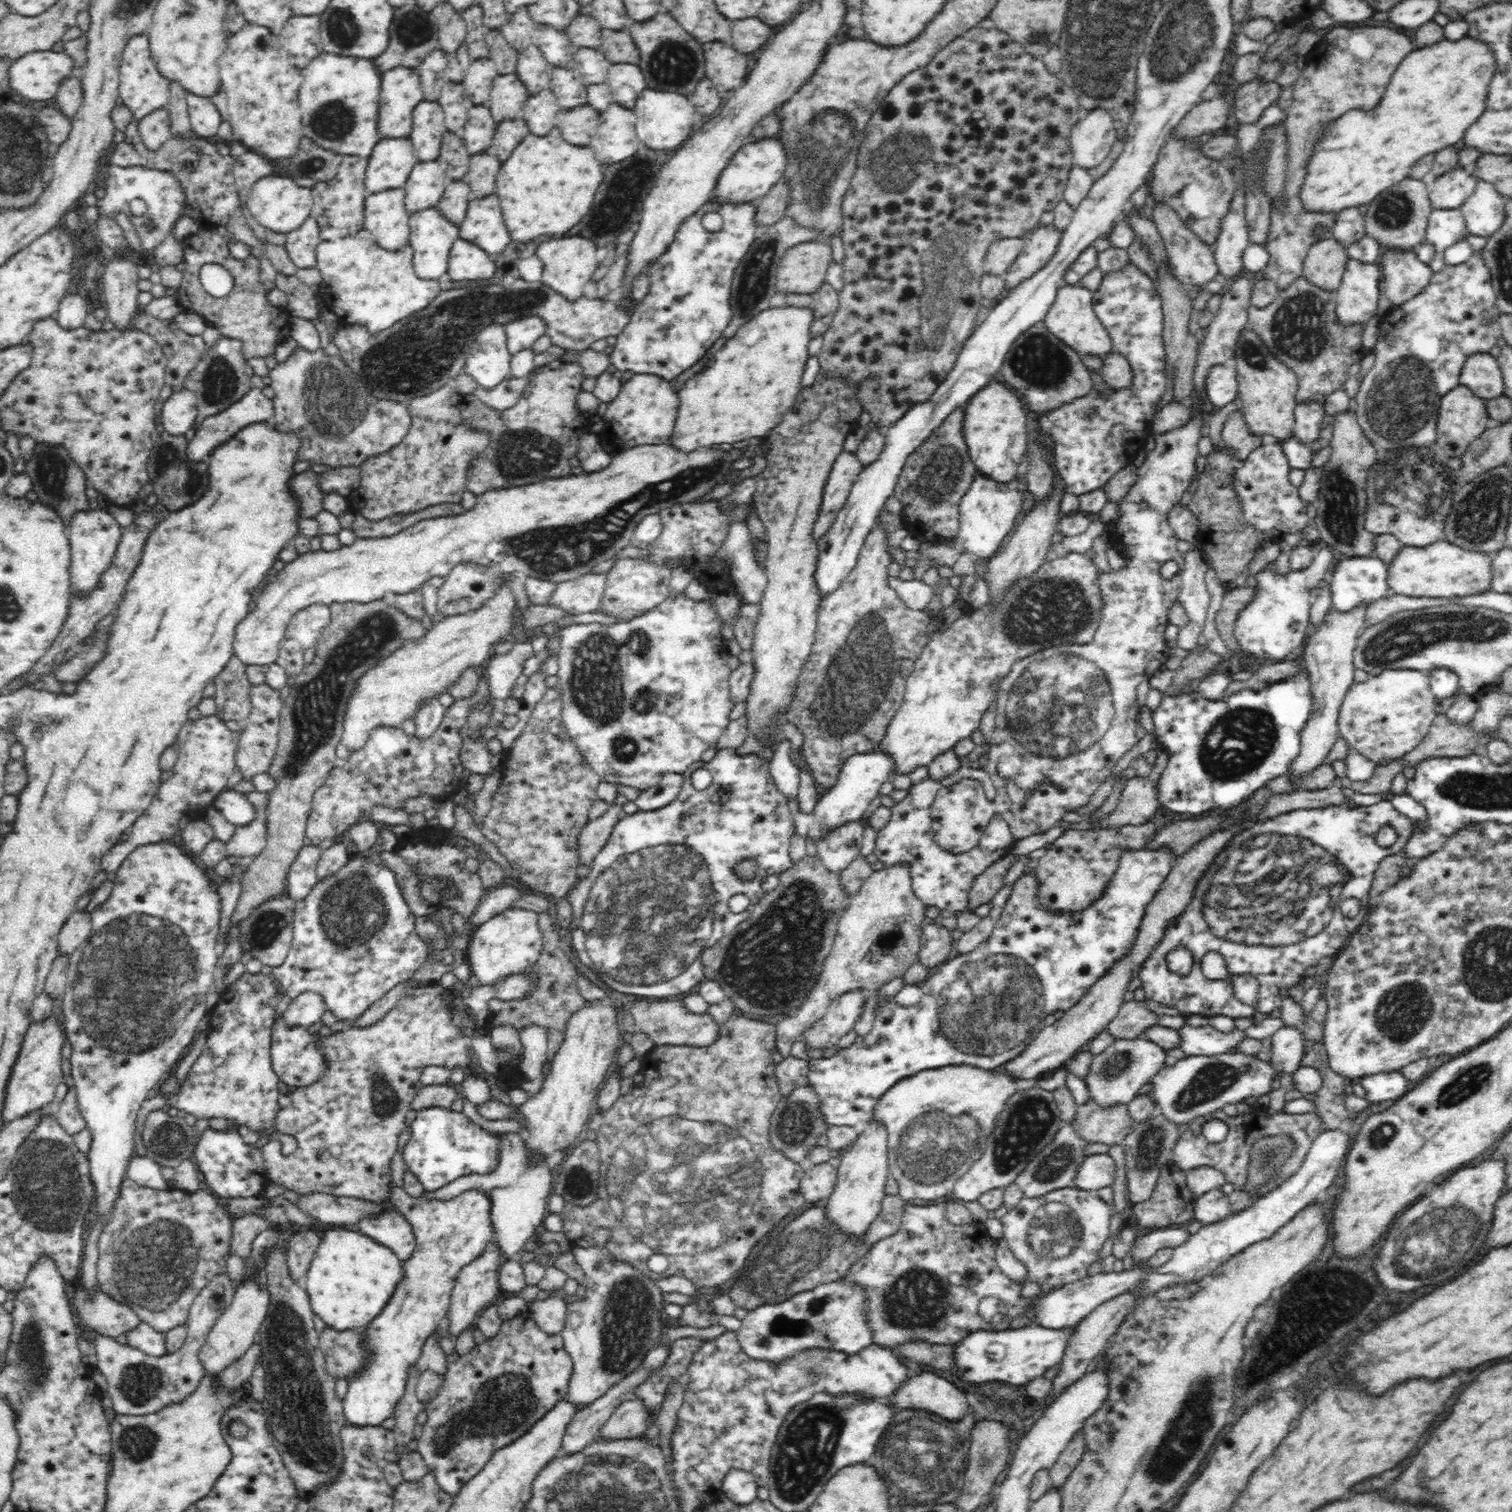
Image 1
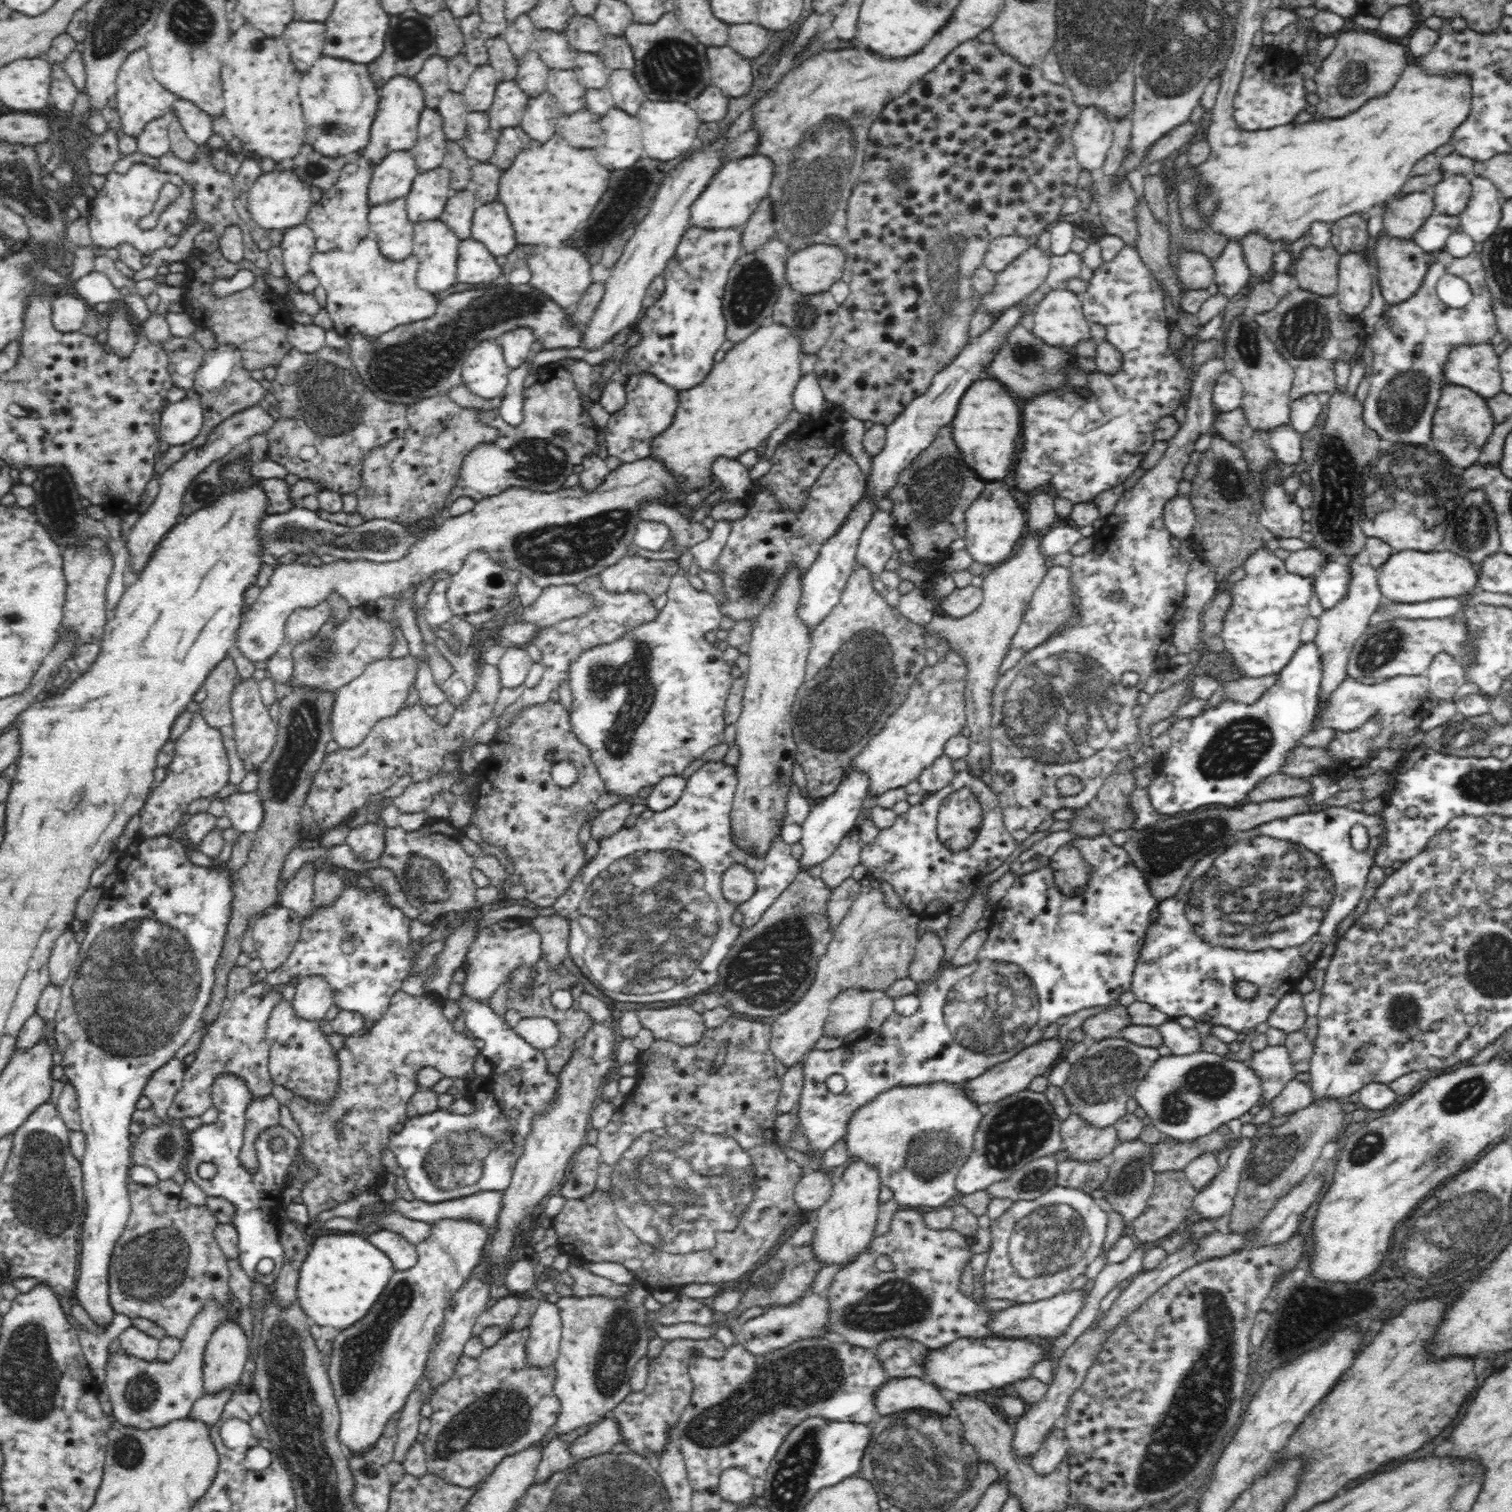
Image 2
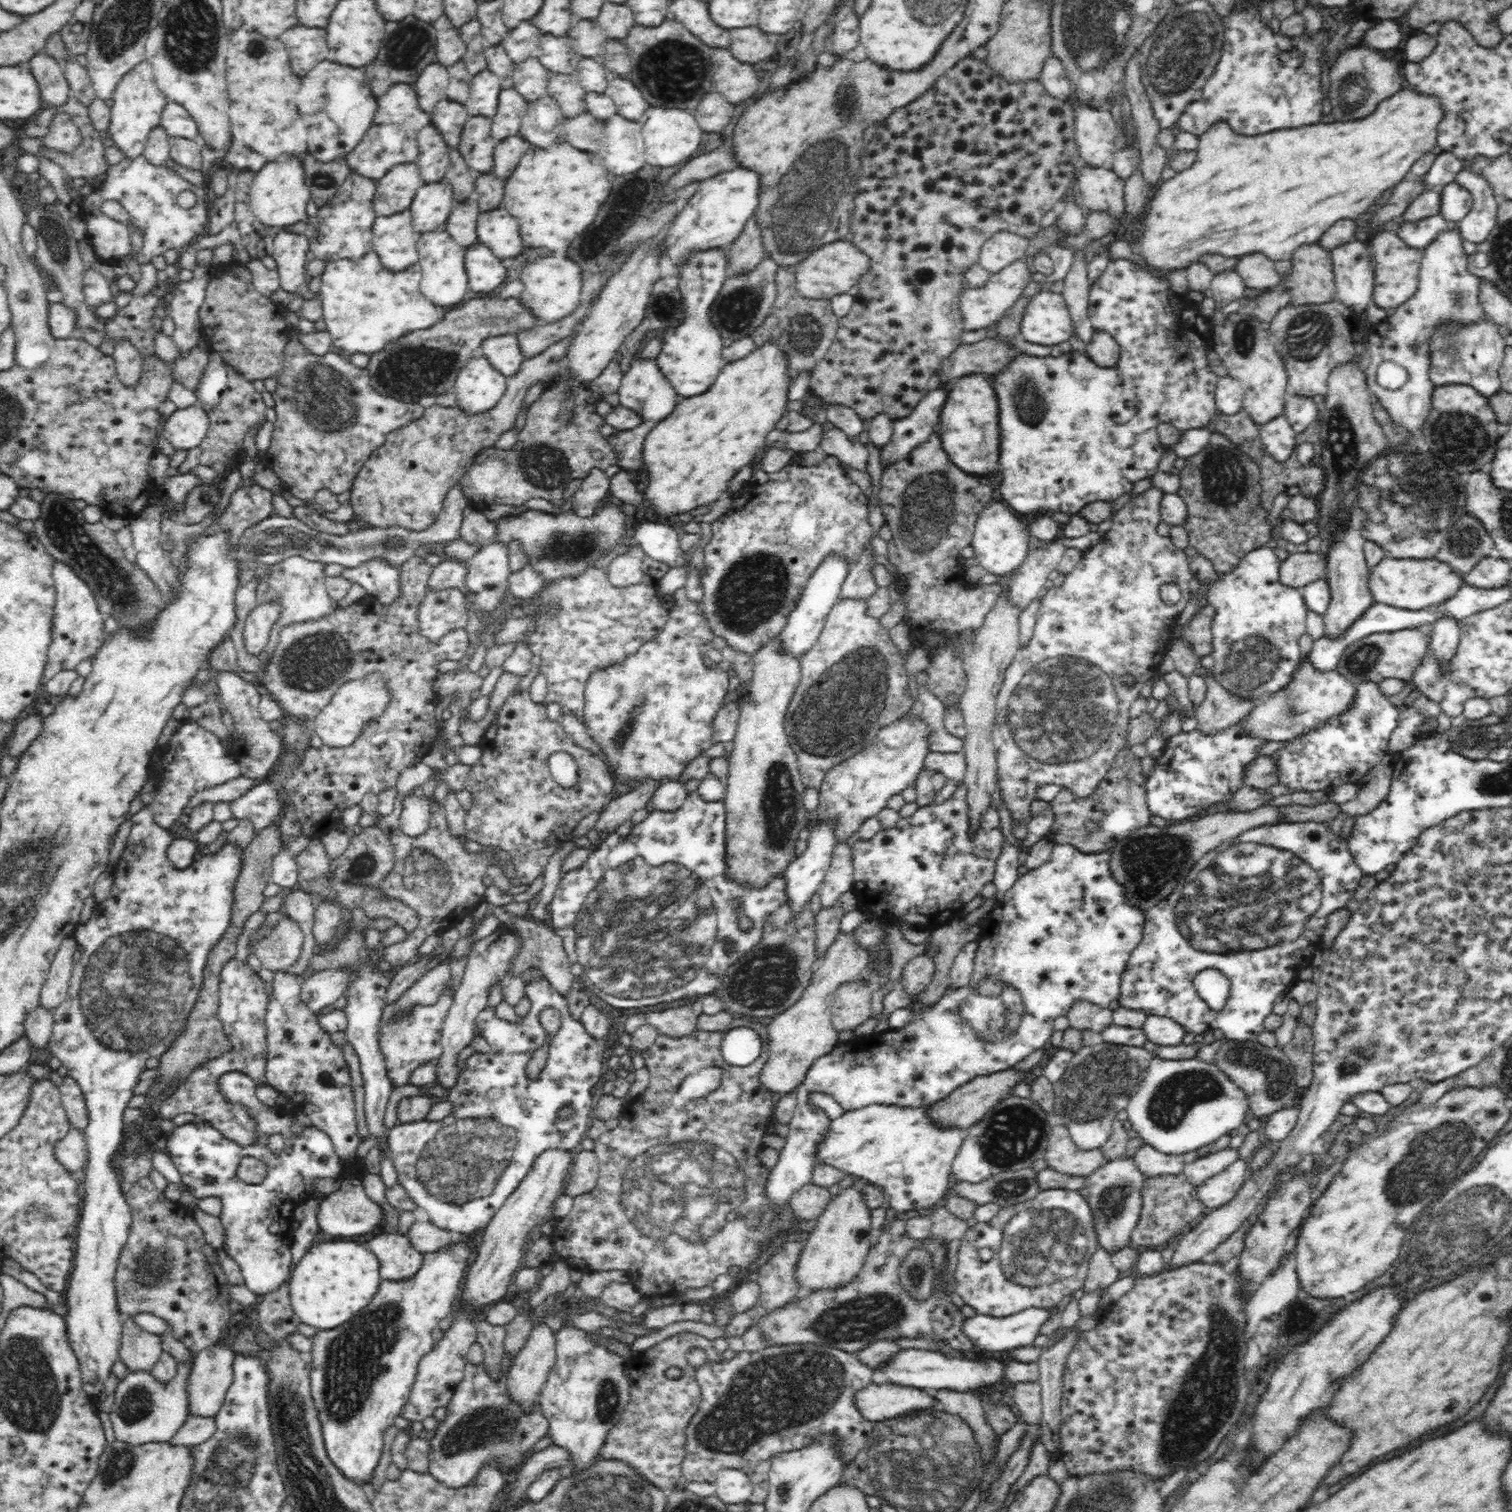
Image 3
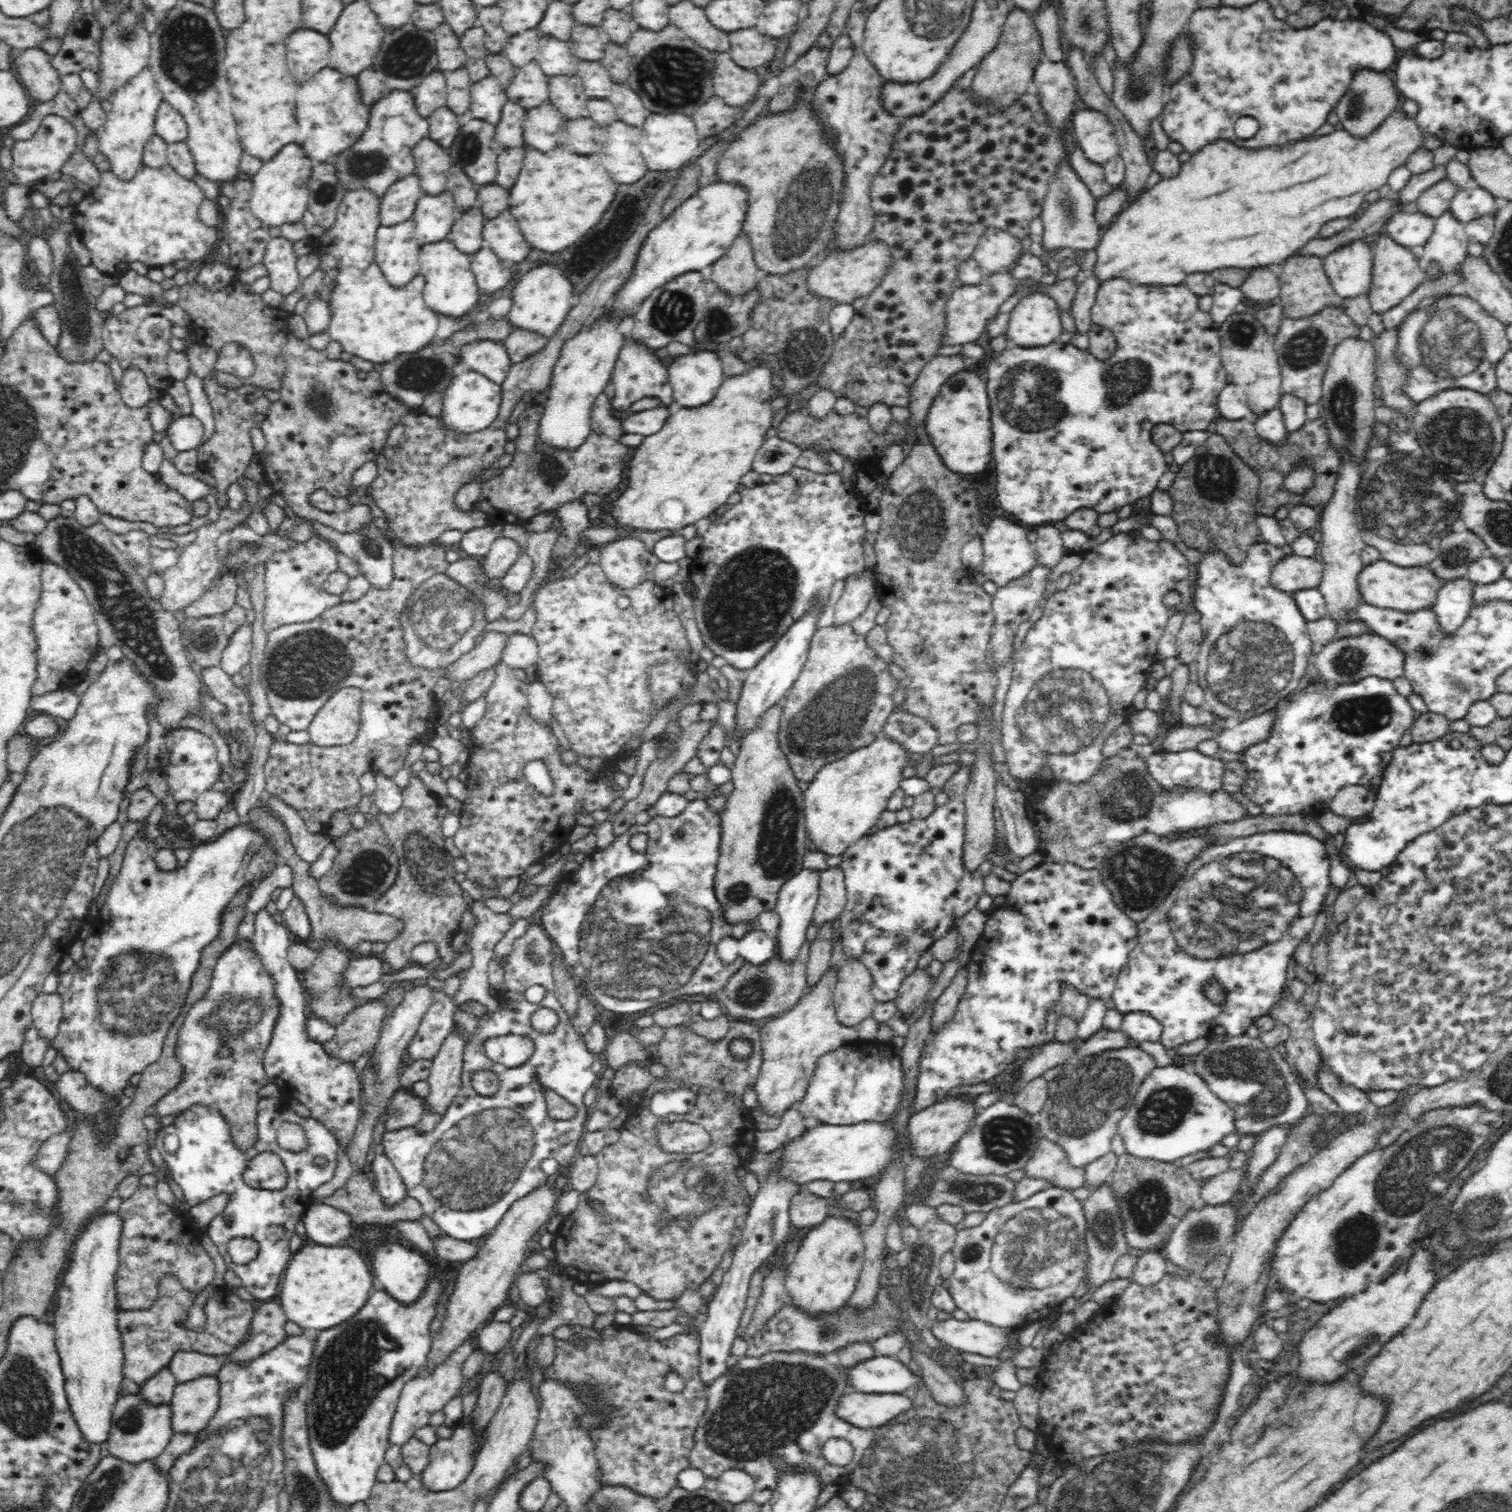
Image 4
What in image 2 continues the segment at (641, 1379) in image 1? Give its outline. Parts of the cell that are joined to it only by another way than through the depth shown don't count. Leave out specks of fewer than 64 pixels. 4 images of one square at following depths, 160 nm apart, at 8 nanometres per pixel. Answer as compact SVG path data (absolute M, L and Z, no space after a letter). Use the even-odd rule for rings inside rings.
M555 1436L551 1437L548 1444L544 1446L542 1458L538 1462L534 1486L538 1482L546 1481L551 1474L564 1470L573 1463L572 1455L569 1452L567 1442L559 1440Z

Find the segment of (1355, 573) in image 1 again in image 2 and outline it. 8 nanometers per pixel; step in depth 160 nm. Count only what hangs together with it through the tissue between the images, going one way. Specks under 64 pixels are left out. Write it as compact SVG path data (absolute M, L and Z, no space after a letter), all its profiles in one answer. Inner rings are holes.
M1326 561L1320 570L1320 575L1313 578L1313 593L1316 593L1324 610L1338 604L1348 588L1350 573L1346 564Z

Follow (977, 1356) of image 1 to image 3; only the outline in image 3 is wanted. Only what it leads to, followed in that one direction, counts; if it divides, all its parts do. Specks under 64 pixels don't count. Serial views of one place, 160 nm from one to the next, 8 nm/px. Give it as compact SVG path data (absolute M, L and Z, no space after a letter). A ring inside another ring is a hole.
M900 1350L894 1358L887 1361L882 1367L873 1369L883 1373L886 1377L885 1384L896 1384L905 1388L918 1388L926 1390L949 1389L954 1391L974 1392L974 1388L980 1388L982 1384L994 1384L1002 1378L1004 1364L1000 1360L984 1360L982 1362L970 1362L964 1358L944 1358L938 1352L930 1350Z

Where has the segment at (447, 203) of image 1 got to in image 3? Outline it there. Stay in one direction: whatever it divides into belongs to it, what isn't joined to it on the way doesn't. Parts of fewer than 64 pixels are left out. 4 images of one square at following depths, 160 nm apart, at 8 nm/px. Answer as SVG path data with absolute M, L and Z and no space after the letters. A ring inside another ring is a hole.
M475 197L462 203L456 203L445 222L444 230L450 233L458 245L468 248L479 242L477 220L480 213Z

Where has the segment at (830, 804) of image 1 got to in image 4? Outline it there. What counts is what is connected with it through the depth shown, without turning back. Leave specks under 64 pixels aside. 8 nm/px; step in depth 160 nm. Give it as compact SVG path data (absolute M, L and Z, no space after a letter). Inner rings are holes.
M802 870L792 880L788 880L788 883L784 884L784 887L780 890L775 909L776 915L780 917L780 925L777 929L778 937L776 938L778 945L776 955L779 959L782 959L783 963L796 962L800 950L806 943L806 932L813 922L813 914L818 905L819 881L820 875L818 872Z

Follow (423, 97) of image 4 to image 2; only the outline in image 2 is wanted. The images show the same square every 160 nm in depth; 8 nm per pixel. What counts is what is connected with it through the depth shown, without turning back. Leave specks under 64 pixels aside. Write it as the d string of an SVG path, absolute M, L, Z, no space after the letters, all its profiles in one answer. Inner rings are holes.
M439 55L428 58L414 79L424 92L424 107L436 109L448 84L447 61Z

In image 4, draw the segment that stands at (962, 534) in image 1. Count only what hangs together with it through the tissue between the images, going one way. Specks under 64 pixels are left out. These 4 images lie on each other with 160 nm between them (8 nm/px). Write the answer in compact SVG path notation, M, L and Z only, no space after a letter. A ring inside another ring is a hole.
M994 518L981 538L984 553L981 572L998 588L1006 586L1012 579L1020 578L1037 565L1036 551L1026 538L1026 530L1006 518Z

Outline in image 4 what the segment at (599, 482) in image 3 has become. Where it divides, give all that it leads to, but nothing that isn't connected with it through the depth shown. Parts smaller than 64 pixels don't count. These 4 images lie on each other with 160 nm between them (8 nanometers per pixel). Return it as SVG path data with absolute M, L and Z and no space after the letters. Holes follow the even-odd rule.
M570 501L560 505L556 510L556 518L560 521L559 538L552 549L552 561L561 561L571 554L577 545L583 543L581 533L591 528L588 520L588 509L582 501Z

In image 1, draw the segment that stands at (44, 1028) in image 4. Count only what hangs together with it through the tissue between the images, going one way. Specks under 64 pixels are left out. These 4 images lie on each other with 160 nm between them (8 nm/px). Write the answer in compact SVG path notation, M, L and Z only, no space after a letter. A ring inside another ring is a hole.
M74 912L62 927L57 940L58 956L70 958L74 951L79 948L92 934L90 930L91 916L88 912Z

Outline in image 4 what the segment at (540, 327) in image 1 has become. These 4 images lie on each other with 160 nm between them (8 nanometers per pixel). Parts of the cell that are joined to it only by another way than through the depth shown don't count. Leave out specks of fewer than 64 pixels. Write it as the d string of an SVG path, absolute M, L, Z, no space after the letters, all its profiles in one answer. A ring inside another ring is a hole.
M482 340L482 342L462 346L460 359L462 362L459 364L464 369L478 371L490 381L500 385L513 365L506 353L506 347L499 341Z

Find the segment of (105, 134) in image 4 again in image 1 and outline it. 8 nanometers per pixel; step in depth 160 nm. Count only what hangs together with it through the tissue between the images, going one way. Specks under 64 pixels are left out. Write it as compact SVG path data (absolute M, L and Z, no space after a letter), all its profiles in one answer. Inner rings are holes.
M134 34L126 43L126 49L122 54L119 69L119 97L122 105L130 109L132 118L137 122L152 111L166 108L169 103L170 81L164 75L158 73L149 50L149 42L146 34Z

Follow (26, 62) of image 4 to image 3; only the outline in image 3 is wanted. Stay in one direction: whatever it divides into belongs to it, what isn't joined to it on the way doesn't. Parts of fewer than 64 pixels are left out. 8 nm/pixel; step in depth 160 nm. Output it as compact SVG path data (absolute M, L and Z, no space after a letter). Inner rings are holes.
M40 52L27 65L31 67L30 73L34 74L37 82L40 101L62 106L71 94L63 63Z

